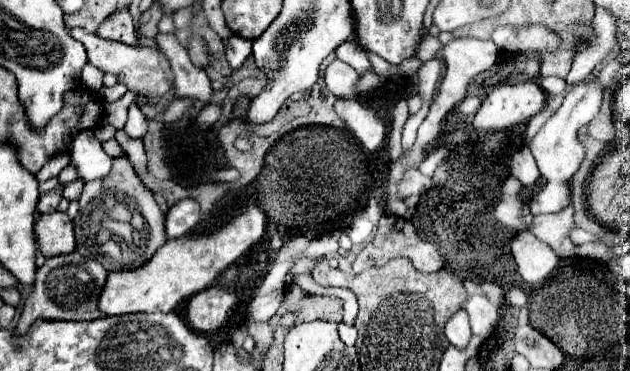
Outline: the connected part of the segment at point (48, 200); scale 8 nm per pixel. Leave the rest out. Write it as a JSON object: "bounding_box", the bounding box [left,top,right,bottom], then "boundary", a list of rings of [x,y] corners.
{"bounding_box":[36,187,62,213],"boundary":[[[56,187],[54,191],[40,195],[40,201],[38,201],[38,205],[36,205],[36,211],[38,211],[38,213],[52,213],[52,211],[56,211],[56,207],[58,207],[58,203],[60,203],[60,199],[62,199],[60,191],[62,191],[62,187]]]}

